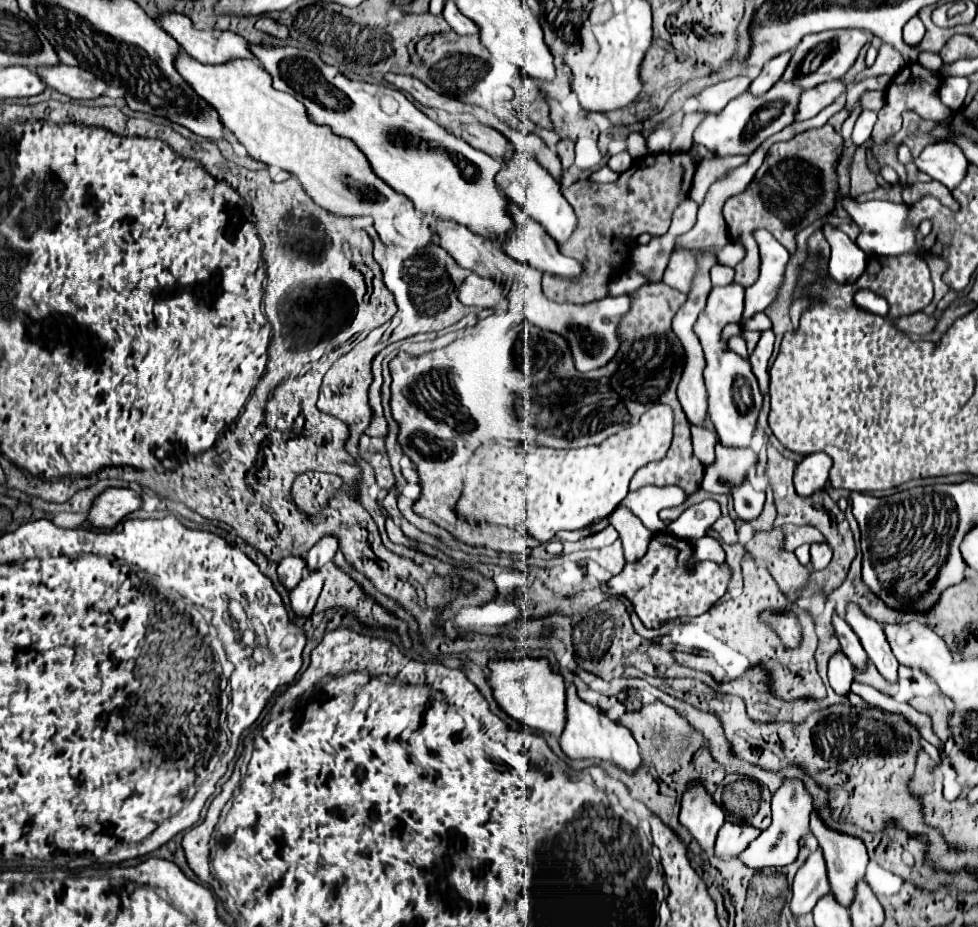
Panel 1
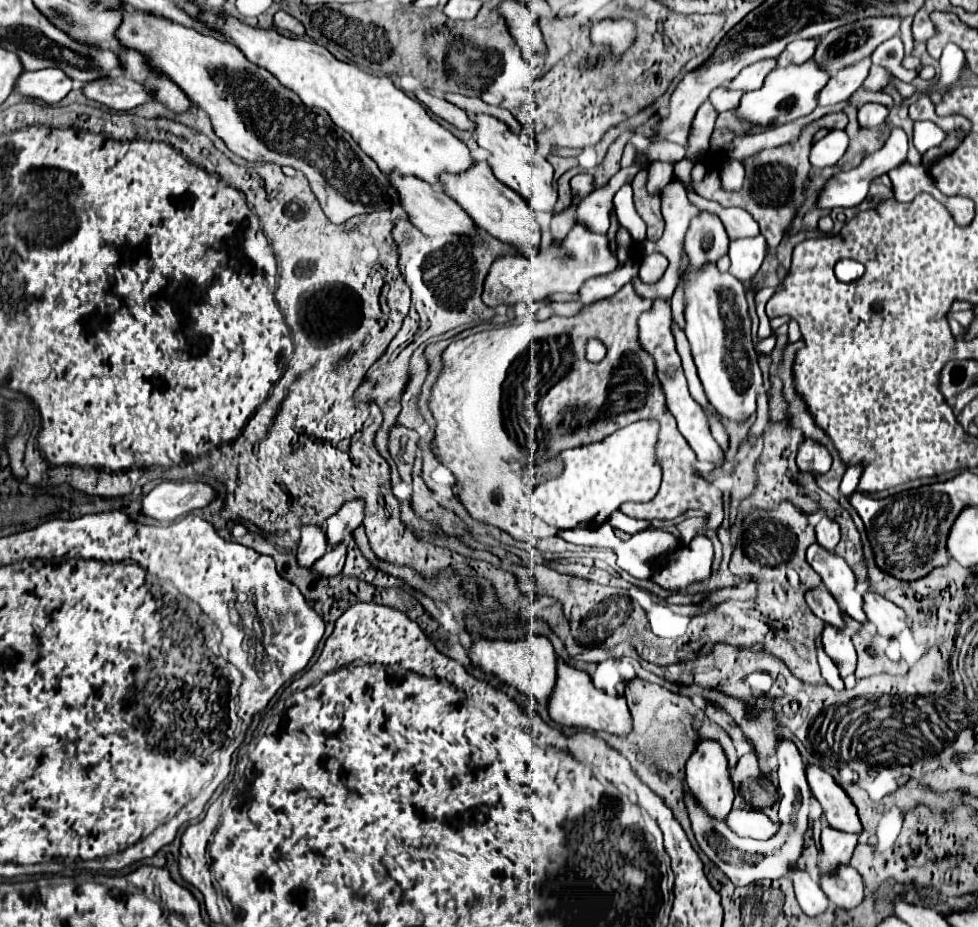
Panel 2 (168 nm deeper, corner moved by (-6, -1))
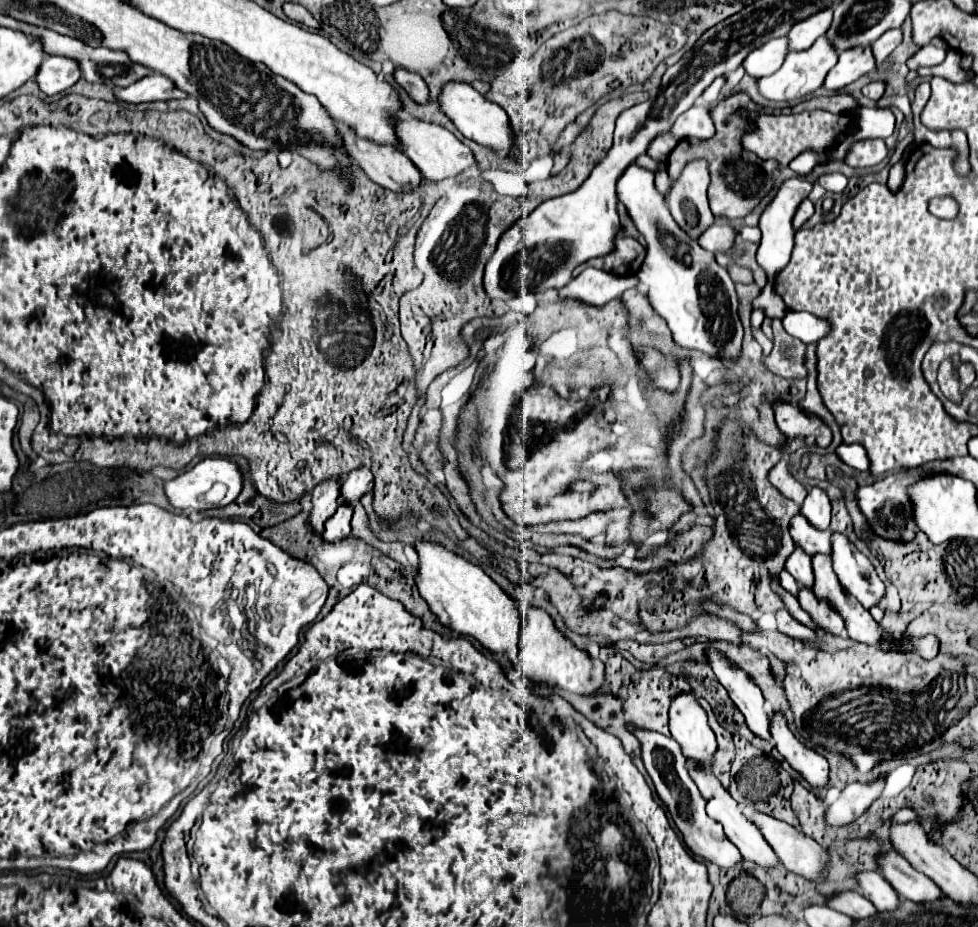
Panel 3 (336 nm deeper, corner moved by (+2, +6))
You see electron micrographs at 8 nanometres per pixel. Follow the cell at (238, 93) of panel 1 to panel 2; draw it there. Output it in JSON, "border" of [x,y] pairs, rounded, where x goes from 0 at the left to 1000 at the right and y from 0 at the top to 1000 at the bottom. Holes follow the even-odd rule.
{"border":[[[131,12],[127,16],[119,38],[127,51],[147,57],[162,77],[170,79],[178,90],[182,90],[182,94],[194,105],[194,109],[198,109],[215,124],[221,146],[231,154],[237,165],[249,169],[252,174],[278,174],[286,180],[294,178],[303,184],[309,184],[329,228],[339,241],[352,241],[362,232],[378,228],[395,228],[409,219],[407,206],[403,206],[399,193],[391,184],[387,184],[384,176],[364,159],[354,141],[339,133],[333,120],[311,115],[303,100],[288,94],[284,85],[272,74],[256,68],[252,59],[243,55],[243,51],[237,51],[237,46],[221,44],[219,40],[204,38],[202,33],[186,29],[168,18],[157,18],[141,12]]]}

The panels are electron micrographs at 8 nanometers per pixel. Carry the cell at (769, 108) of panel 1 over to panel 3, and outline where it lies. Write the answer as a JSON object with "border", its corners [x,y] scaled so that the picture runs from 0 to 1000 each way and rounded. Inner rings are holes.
{"border":[[[838,39],[828,52],[818,54],[818,56],[808,56],[796,78],[783,84],[777,84],[775,97],[785,108],[818,108],[843,91],[845,80],[853,73],[855,67],[857,67],[857,58],[853,56],[853,50],[845,43],[845,39]]]}

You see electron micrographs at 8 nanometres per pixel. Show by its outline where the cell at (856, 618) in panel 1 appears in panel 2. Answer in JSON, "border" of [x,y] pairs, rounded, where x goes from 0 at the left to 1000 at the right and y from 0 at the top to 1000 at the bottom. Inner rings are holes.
{"border":[[[836,586],[826,590],[826,607],[836,618],[853,646],[859,650],[865,663],[881,672],[881,676],[888,676],[890,670],[885,670],[885,661],[881,659],[881,642],[875,638],[875,622],[867,607],[854,597],[845,594]]]}

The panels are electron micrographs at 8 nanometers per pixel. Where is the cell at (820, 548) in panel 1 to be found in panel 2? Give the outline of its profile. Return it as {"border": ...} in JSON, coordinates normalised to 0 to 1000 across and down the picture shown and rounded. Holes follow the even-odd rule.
{"border":[[[840,558],[834,566],[834,579],[840,590],[845,590],[847,594],[853,594],[859,584],[859,571],[853,562],[849,562],[847,558]]]}

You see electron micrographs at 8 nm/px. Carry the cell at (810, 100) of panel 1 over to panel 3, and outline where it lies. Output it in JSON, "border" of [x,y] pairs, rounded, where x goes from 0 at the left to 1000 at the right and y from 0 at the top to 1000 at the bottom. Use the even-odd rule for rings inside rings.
{"border":[[[890,50],[869,52],[859,58],[857,69],[847,78],[843,95],[857,99],[894,73],[896,73],[896,65]]]}

